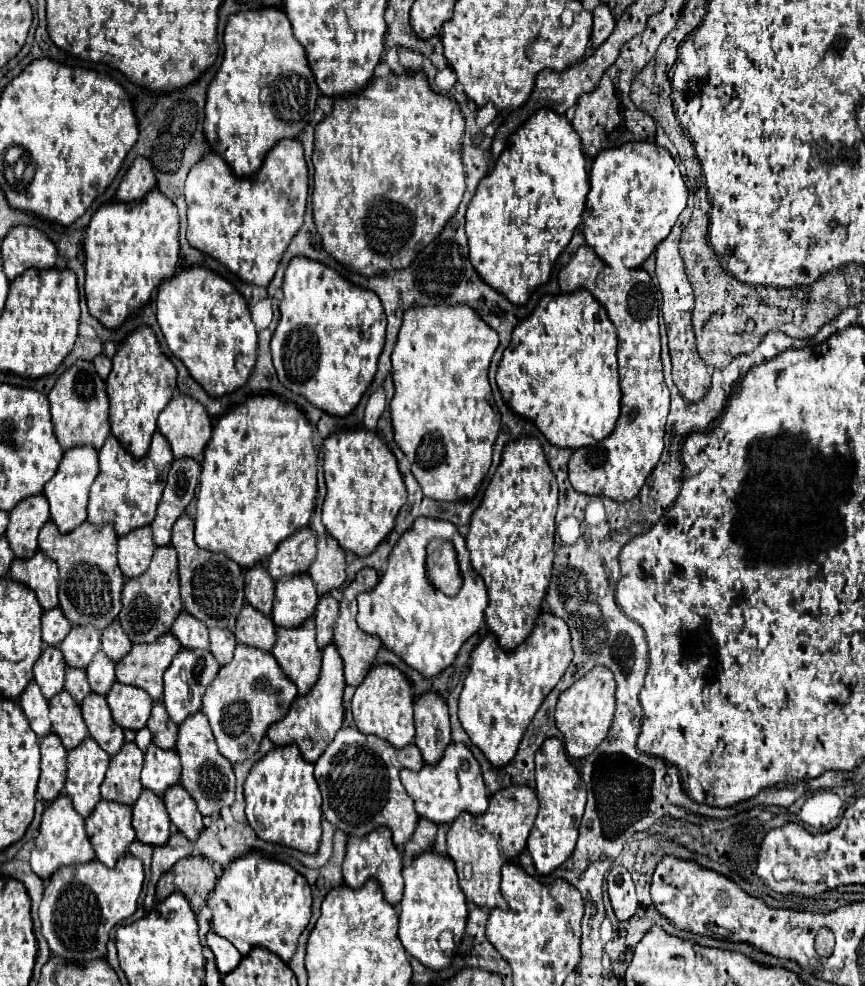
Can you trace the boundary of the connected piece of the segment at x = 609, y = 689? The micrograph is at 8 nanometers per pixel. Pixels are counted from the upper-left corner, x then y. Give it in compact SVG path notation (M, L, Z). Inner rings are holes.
M592 668L584 678L572 684L556 704L556 726L564 736L566 752L572 758L584 758L596 750L596 746L606 738L608 728L614 718L614 692L616 680L608 668Z

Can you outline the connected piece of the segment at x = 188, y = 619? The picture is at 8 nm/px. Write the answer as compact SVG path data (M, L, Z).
M182 610L174 620L172 634L180 640L184 648L208 648L206 624L200 624L200 620L194 620L194 616L190 616L186 610Z

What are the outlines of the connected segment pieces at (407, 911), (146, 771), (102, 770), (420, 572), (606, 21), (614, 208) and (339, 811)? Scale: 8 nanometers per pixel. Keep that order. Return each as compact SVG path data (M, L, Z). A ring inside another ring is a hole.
M426 850L402 868L402 878L404 898L400 902L400 942L406 952L424 966L442 970L450 966L457 948L454 940L462 940L468 920L468 904L458 884L454 860L434 850Z
M154 742L144 752L144 768L142 768L142 786L162 796L166 788L180 780L180 760L174 750L162 750Z
M88 736L84 742L68 750L66 794L70 794L80 816L88 816L102 800L100 784L108 770L110 756Z
M418 518L394 546L388 558L388 568L380 576L376 588L358 596L358 626L362 632L378 636L386 648L398 654L422 676L436 676L454 662L460 646L478 632L484 622L486 604L488 594L484 580L474 572L470 552L456 526L448 520ZM432 540L448 540L456 548L458 570L462 570L462 588L454 596L446 596L428 580L426 556Z
M598 4L594 10L594 30L592 30L592 48L598 48L614 30L616 20L610 12L610 8L606 8L606 4Z
M630 142L600 152L590 170L590 192L584 208L586 244L612 268L640 268L686 208L688 188L666 148L652 142Z
M340 728L332 744L314 764L314 776L322 790L324 818L346 832L348 836L366 836L378 826L388 826L394 844L406 844L418 824L414 802L400 784L398 772L402 768L418 770L424 766L418 746L408 744L394 748L378 736L364 736L356 728Z

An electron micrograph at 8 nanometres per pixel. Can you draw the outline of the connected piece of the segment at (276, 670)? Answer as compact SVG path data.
M238 644L232 662L220 668L218 676L202 696L202 712L210 720L220 754L232 764L248 760L258 750L268 726L288 712L296 696L294 682L290 682L270 652Z

